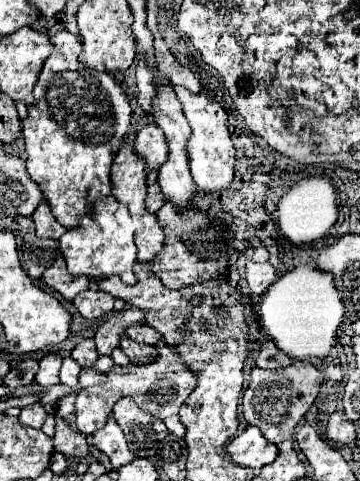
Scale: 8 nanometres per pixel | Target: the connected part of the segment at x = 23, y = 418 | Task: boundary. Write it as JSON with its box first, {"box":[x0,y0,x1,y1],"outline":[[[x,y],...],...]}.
{"box":[19,404,47,428],"outline":[[[31,404],[31,406],[25,406],[19,414],[19,422],[25,424],[25,426],[31,426],[31,428],[41,428],[43,422],[47,418],[47,412],[41,404]]]}

